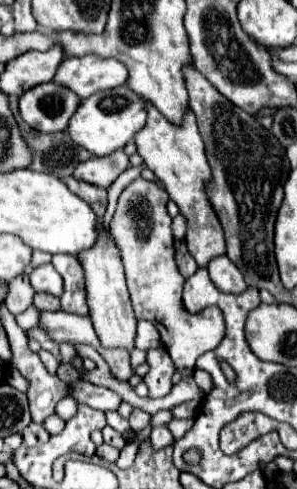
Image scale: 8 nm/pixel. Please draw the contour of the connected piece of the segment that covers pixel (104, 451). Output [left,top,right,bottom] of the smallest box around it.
[97,443,119,463]

